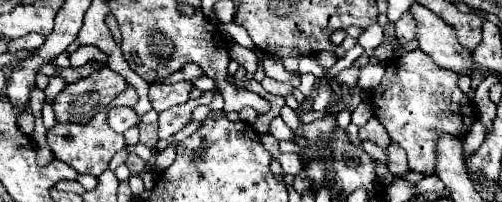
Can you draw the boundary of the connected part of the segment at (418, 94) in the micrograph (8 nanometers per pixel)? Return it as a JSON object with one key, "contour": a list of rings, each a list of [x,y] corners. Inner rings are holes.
{"contour":[[[415,49],[403,57],[391,59],[387,63],[387,71],[385,71],[381,83],[371,91],[373,113],[387,127],[391,139],[407,151],[411,171],[421,171],[425,175],[433,173],[433,169],[435,169],[435,135],[439,135],[439,131],[451,133],[451,135],[463,139],[465,133],[471,129],[471,119],[475,119],[475,107],[469,101],[469,97],[463,95],[461,89],[457,87],[457,79],[459,79],[459,75],[455,75],[453,71],[441,69],[427,53],[423,53],[421,49]]]}

